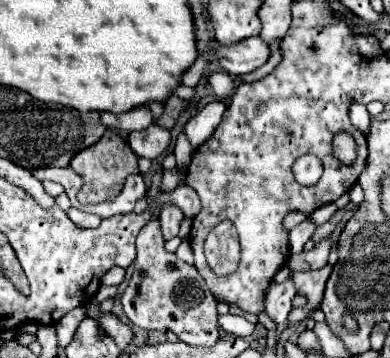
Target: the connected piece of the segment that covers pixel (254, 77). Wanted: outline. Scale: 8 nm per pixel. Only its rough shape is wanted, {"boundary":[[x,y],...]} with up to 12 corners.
{"boundary":[[280,49],[263,66],[238,76],[243,83],[257,81],[271,73],[280,63]]}

